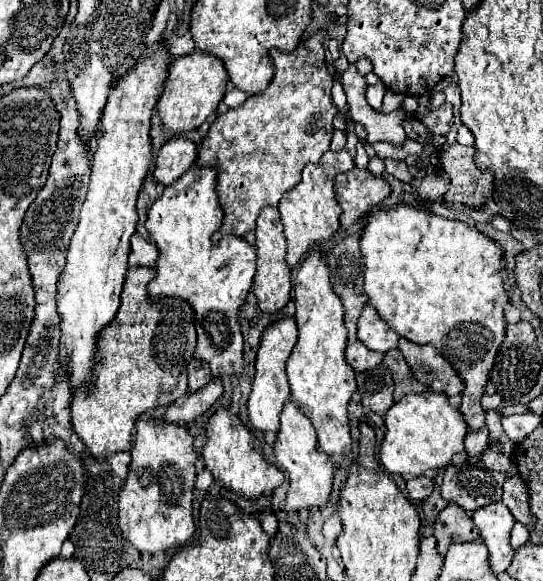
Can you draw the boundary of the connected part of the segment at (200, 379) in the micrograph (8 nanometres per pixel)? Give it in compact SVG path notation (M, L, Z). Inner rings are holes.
M191 360L189 362L189 372L187 372L187 378L189 378L189 392L195 392L199 388L203 388L209 380L211 380L211 370L207 366L207 362L203 360Z

